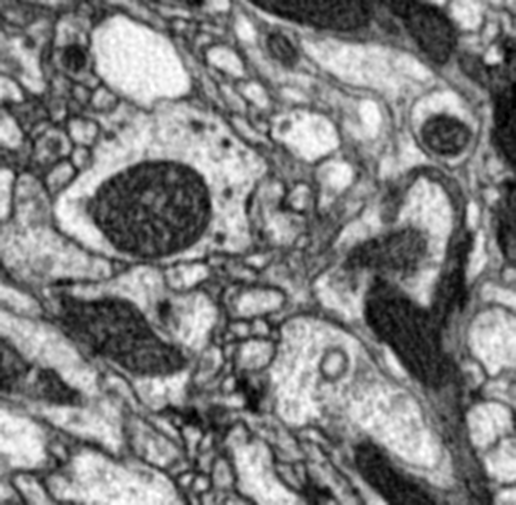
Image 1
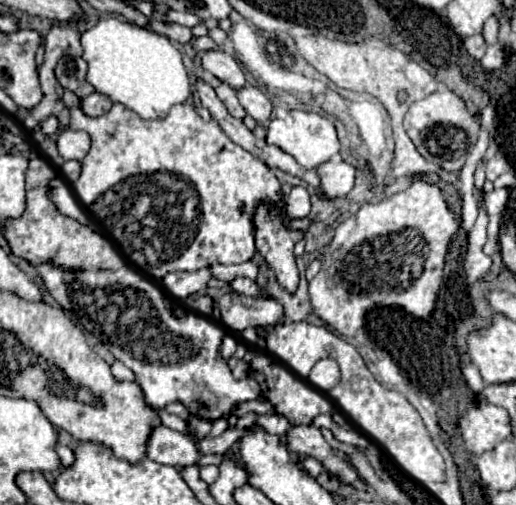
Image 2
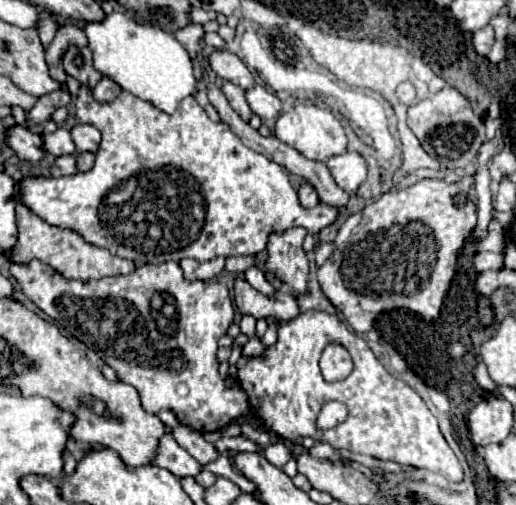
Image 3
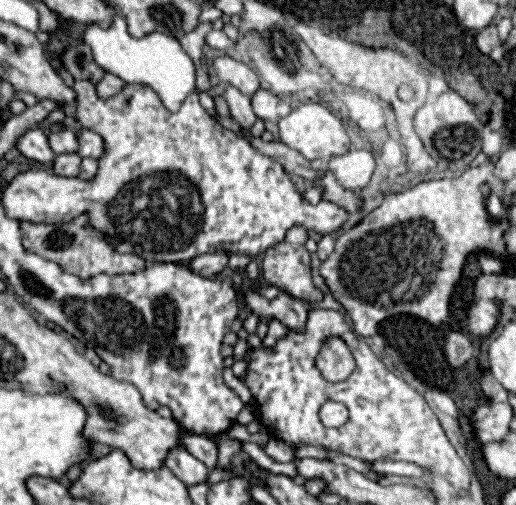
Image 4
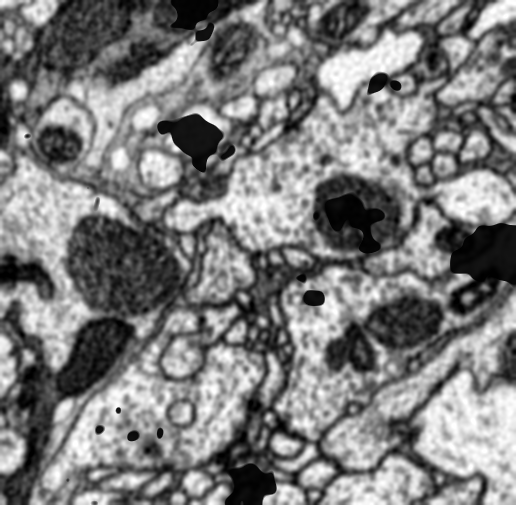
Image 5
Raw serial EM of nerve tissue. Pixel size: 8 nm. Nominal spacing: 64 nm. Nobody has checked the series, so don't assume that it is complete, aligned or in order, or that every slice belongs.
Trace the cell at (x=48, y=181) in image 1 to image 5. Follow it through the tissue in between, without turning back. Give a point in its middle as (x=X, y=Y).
(x=443, y=165)

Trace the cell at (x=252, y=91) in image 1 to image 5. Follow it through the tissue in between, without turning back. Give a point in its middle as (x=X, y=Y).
(x=245, y=107)

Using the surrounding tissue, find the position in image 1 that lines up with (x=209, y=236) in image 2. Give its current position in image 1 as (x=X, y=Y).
(x=216, y=228)

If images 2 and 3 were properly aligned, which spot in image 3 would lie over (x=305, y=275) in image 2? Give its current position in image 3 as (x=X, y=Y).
(x=311, y=268)

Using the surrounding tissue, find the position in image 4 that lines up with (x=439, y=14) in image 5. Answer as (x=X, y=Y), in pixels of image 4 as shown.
(x=76, y=14)

